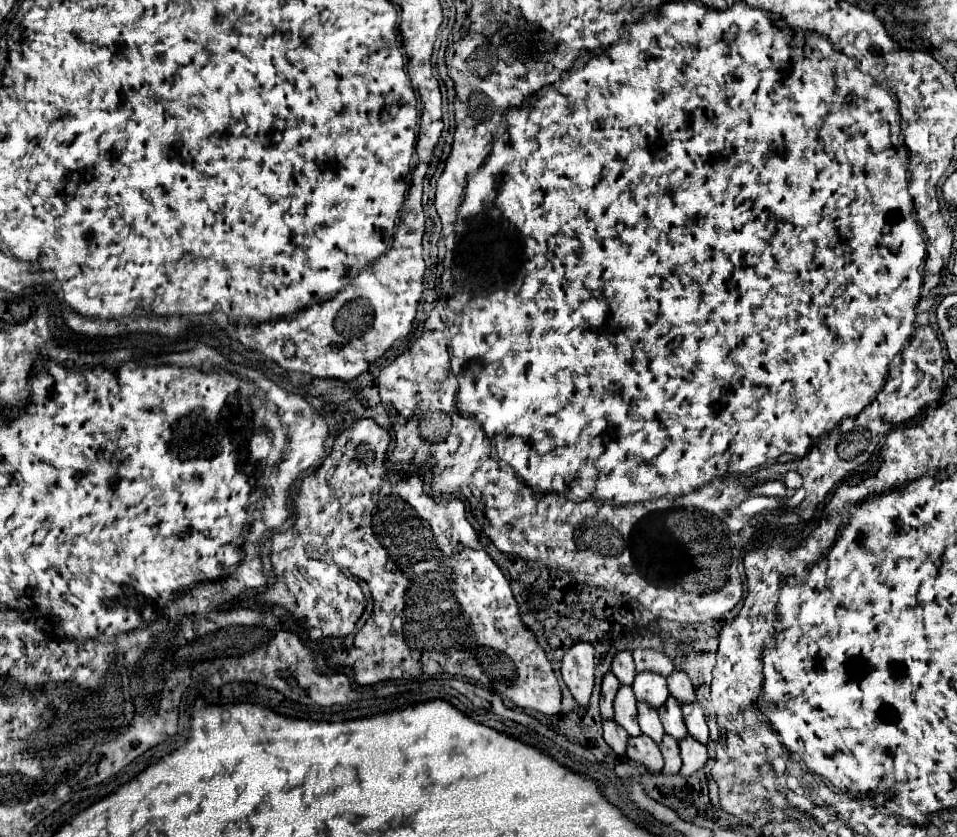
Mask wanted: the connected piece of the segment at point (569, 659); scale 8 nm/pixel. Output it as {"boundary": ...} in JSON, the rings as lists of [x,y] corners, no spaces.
{"boundary":[[[586,641],[574,643],[562,659],[562,679],[574,701],[586,707],[594,687],[594,649]]]}

